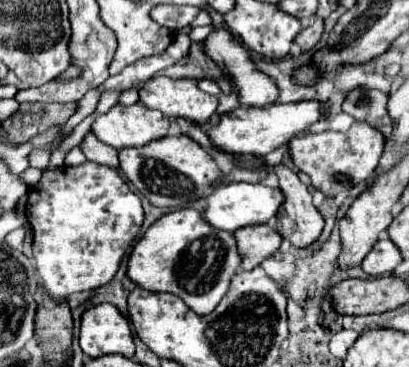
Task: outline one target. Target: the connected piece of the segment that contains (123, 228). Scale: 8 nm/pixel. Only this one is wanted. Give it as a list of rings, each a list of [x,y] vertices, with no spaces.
[[[86,160],[80,166],[62,166],[44,172],[40,182],[30,188],[26,216],[34,232],[32,252],[36,260],[36,272],[44,282],[48,294],[60,300],[74,292],[96,290],[114,278],[124,254],[132,246],[142,226],[144,210],[140,198],[128,188],[128,184],[120,178],[116,168]]]

